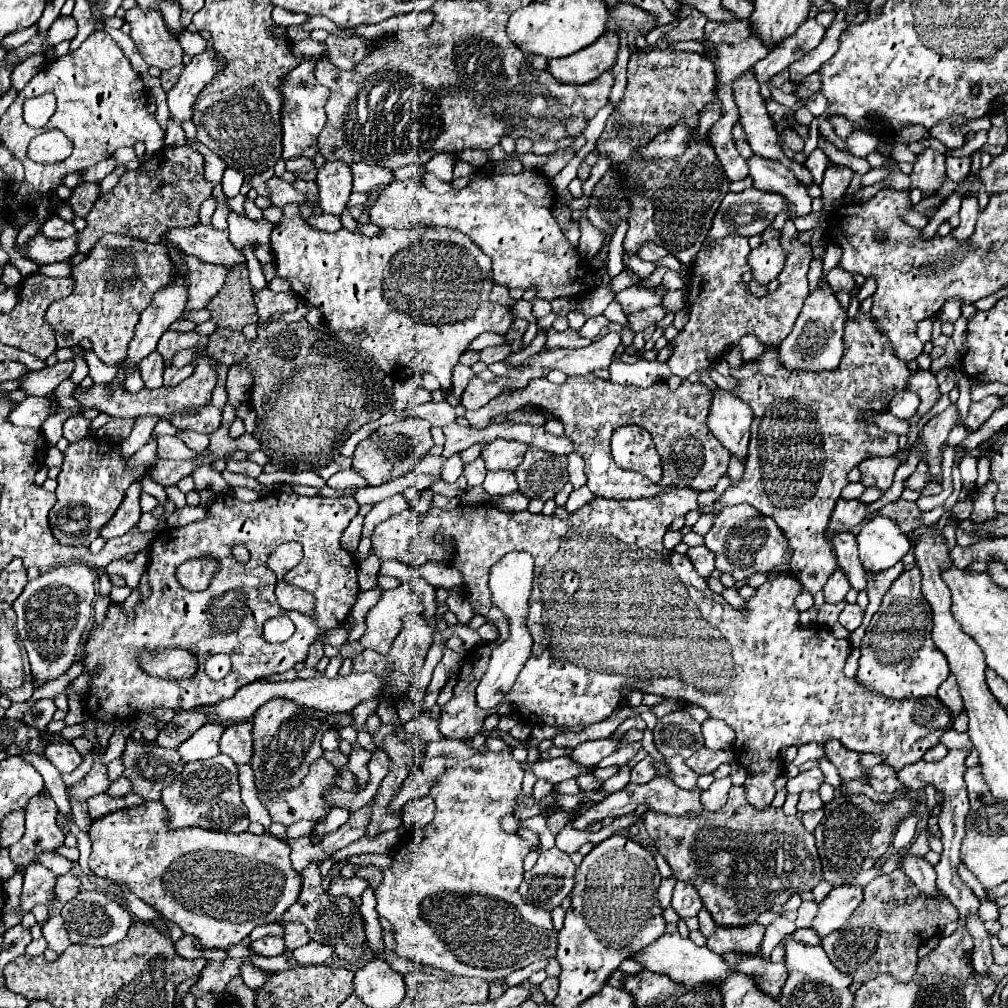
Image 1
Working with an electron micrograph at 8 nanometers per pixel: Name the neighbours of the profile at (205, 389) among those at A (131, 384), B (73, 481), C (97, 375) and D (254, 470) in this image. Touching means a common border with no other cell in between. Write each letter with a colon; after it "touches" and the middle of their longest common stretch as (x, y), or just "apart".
A: touches (131, 392)
B: touches (148, 414)
C: touches (102, 384)
D: apart

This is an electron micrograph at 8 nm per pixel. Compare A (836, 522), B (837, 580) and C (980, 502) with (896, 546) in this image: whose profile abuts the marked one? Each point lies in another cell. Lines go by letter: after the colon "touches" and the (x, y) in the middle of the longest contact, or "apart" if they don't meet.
A: touches (860, 524)
B: apart
C: apart

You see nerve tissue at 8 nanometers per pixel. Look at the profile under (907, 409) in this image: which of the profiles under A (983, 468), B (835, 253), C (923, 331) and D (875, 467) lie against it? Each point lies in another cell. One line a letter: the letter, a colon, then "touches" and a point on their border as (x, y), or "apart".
A: apart
B: apart
C: apart
D: apart

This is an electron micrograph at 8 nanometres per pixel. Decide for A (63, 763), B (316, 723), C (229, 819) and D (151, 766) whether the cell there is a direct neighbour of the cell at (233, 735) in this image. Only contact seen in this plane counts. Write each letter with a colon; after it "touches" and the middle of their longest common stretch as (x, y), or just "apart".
A: apart
B: touches (252, 740)
C: touches (230, 757)
D: apart

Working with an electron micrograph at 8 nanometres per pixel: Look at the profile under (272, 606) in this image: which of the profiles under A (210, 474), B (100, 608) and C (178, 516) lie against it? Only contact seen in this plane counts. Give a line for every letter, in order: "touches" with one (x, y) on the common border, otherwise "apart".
A: touches (223, 494)
B: touches (105, 615)
C: touches (189, 523)

